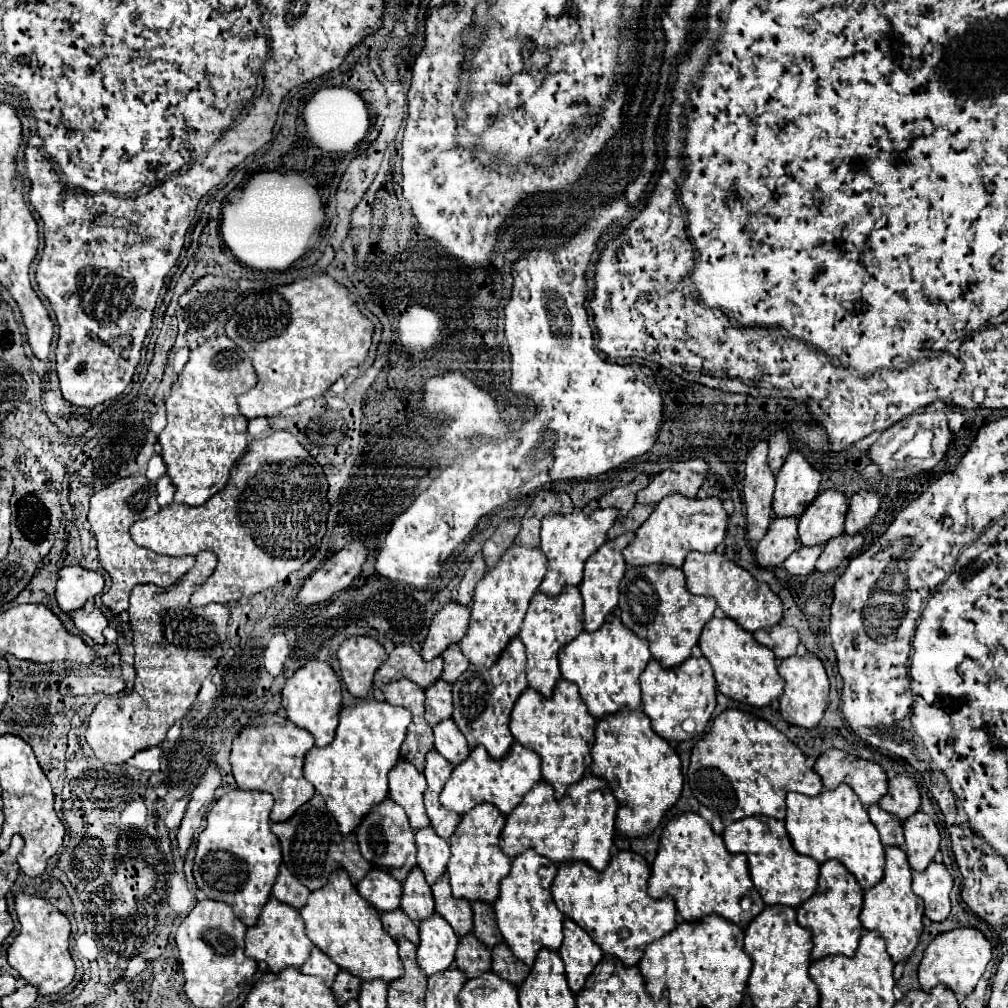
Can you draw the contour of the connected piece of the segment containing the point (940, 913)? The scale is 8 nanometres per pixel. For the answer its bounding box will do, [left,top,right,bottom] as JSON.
[912,862,952,922]

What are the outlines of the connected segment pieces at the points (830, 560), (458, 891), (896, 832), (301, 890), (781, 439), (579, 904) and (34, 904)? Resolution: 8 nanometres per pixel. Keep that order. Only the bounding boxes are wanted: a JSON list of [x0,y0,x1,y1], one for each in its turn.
[[816,532,864,572],[446,802,512,902],[868,804,904,848],[272,864,310,908],[768,428,790,474],[552,850,678,964],[8,894,74,996]]

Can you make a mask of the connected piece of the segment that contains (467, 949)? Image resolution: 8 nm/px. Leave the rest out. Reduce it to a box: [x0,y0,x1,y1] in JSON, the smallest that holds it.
[454,934,492,978]

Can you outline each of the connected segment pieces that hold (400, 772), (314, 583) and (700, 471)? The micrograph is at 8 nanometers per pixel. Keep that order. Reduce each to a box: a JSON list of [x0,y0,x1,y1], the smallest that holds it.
[[388,758,430,830],[298,540,368,606],[638,458,710,504]]

